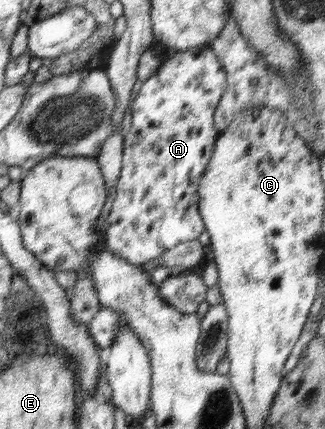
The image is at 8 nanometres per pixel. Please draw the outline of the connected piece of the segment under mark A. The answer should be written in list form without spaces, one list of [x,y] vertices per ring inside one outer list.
[[[208,45],[196,46],[177,52],[172,58],[166,58],[162,67],[152,77],[141,83],[138,94],[132,103],[132,124],[124,136],[122,171],[118,173],[116,195],[114,195],[114,202],[112,203],[110,213],[108,213],[108,218],[104,222],[105,243],[110,253],[126,259],[128,263],[142,265],[158,257],[168,249],[175,247],[178,243],[198,239],[198,236],[204,233],[204,222],[202,222],[202,216],[198,212],[198,203],[200,203],[198,185],[200,185],[200,177],[204,175],[204,169],[206,169],[206,165],[208,165],[208,161],[210,161],[210,157],[212,157],[212,153],[215,151],[218,131],[214,129],[214,112],[218,102],[221,100],[222,94],[224,94],[225,87],[226,71],[224,71],[222,63],[220,63],[220,60]]]

